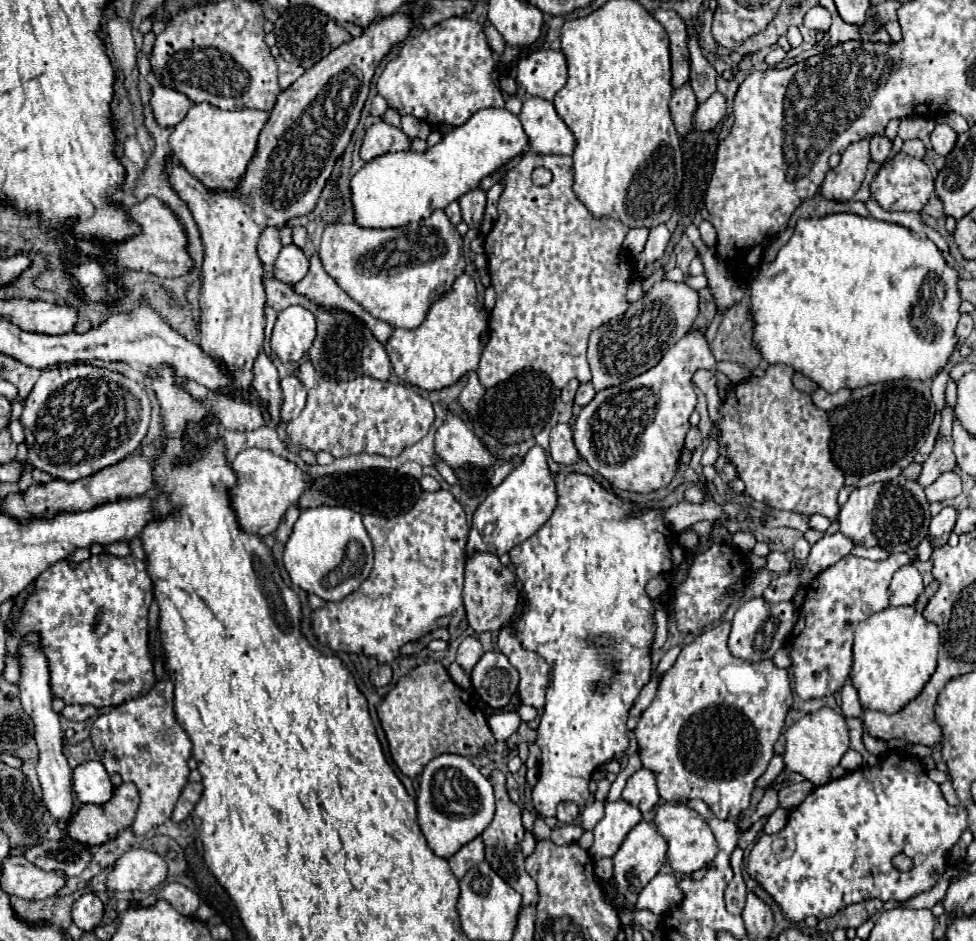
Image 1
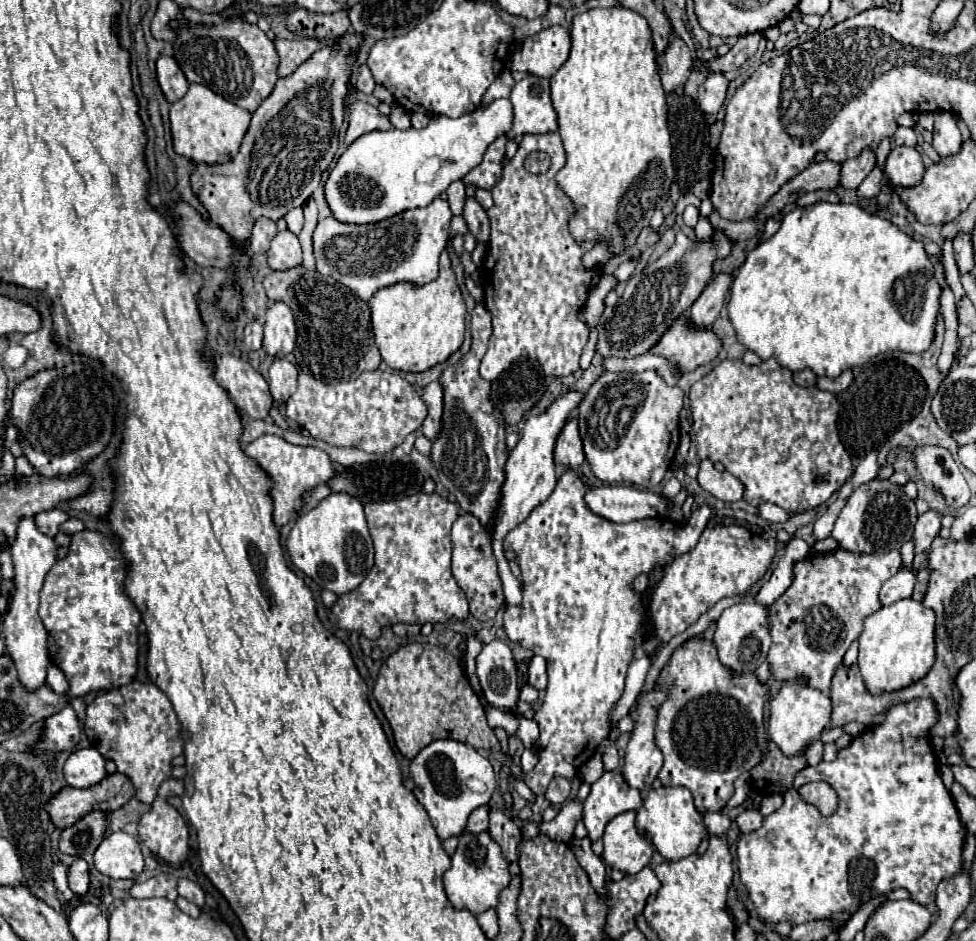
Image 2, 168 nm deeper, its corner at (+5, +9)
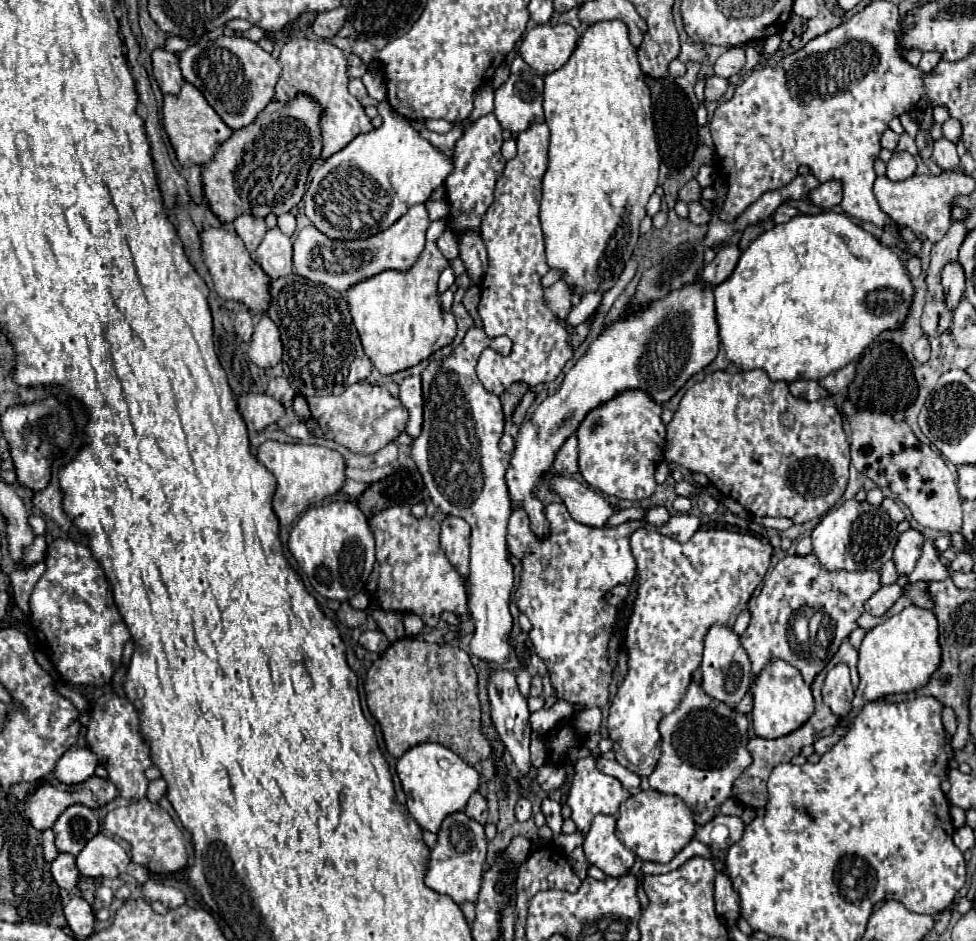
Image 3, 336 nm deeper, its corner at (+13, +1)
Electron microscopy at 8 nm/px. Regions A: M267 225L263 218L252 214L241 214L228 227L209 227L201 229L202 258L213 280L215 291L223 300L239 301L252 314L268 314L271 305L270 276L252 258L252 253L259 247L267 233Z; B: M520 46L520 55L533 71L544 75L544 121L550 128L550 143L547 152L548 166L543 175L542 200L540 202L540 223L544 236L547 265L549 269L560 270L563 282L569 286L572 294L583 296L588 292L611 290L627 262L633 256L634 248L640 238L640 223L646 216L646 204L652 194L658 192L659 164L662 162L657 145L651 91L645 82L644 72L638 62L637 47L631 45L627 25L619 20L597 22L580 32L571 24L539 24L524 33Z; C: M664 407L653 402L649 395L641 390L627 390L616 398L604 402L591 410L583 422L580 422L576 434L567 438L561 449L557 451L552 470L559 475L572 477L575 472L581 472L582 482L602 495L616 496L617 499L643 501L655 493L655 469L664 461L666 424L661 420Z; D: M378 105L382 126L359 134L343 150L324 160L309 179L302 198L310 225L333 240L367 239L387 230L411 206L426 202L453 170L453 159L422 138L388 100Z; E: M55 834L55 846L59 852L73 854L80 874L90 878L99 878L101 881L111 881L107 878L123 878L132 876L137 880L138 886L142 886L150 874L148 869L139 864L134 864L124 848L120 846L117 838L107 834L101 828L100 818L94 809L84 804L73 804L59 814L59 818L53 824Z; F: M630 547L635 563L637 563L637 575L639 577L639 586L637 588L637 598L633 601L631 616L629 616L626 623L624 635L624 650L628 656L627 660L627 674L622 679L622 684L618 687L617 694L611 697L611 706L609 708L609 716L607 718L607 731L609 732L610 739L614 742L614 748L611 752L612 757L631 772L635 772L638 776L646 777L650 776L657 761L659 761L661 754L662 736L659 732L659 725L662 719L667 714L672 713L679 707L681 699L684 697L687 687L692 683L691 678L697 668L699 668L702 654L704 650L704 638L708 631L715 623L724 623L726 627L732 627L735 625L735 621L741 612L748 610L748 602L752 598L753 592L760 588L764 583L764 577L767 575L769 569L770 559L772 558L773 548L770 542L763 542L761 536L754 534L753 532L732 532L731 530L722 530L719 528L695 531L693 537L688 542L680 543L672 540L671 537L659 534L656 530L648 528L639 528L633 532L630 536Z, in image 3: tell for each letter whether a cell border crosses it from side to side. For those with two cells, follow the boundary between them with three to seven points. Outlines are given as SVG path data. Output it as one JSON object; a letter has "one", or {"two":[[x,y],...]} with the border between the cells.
{"A":{"two":[[228,226],[240,239],[251,253]]},"B":{"two":[[581,32],[574,49],[566,61],[557,69],[544,75]]},"C":{"two":[[576,434],[577,452],[578,470]]},"D":"one","E":{"two":[[101,830],[87,843],[76,856]]},"F":"one"}

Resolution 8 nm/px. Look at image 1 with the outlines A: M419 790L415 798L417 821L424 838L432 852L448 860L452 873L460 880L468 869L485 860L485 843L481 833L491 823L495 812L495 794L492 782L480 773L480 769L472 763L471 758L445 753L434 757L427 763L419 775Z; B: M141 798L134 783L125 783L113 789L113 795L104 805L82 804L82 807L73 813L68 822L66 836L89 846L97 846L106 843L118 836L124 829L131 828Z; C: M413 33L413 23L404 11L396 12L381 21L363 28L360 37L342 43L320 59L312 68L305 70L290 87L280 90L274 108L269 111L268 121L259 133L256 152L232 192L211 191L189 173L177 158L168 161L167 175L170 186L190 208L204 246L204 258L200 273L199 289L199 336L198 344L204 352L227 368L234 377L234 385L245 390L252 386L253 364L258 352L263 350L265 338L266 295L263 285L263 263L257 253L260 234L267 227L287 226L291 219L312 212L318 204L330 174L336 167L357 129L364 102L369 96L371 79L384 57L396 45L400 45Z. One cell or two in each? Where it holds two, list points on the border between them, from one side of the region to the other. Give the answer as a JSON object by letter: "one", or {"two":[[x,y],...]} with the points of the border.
{"A":{"two":[[480,836],[476,836],[466,842],[446,859]]},"B":"one","C":"one"}

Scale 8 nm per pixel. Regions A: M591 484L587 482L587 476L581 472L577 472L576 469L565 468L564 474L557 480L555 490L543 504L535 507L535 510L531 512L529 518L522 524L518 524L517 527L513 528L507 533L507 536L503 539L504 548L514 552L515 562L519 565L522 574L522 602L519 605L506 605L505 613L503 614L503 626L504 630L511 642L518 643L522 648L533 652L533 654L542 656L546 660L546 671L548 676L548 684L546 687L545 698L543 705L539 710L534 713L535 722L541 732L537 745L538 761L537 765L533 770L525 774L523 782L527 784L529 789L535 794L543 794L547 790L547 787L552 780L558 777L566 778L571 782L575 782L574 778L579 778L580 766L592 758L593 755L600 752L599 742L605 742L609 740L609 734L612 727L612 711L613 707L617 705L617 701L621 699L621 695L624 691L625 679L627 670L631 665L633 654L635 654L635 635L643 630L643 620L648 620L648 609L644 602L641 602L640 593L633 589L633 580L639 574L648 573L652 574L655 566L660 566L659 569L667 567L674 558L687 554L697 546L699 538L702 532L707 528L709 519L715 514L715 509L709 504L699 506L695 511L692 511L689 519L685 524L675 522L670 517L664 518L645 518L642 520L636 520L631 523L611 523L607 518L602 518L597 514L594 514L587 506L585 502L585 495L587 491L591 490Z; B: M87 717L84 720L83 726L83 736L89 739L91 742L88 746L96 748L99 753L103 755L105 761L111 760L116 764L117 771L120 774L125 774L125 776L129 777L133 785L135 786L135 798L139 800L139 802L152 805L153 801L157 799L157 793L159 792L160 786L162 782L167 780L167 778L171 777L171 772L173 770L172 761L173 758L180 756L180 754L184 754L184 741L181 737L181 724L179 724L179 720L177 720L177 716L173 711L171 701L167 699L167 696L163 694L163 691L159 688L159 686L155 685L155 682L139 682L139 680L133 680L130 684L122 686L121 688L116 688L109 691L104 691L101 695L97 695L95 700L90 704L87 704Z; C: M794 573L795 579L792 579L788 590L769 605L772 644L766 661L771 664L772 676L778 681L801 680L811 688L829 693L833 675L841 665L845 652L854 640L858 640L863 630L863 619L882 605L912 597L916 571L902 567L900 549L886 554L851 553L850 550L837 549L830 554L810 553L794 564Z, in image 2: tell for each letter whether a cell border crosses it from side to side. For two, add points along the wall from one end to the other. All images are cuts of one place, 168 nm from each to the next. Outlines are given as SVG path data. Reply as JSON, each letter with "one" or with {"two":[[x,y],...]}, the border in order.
{"A":"one","B":"one","C":{"two":[[901,568],[891,575],[880,587],[878,598],[882,604]]}}

